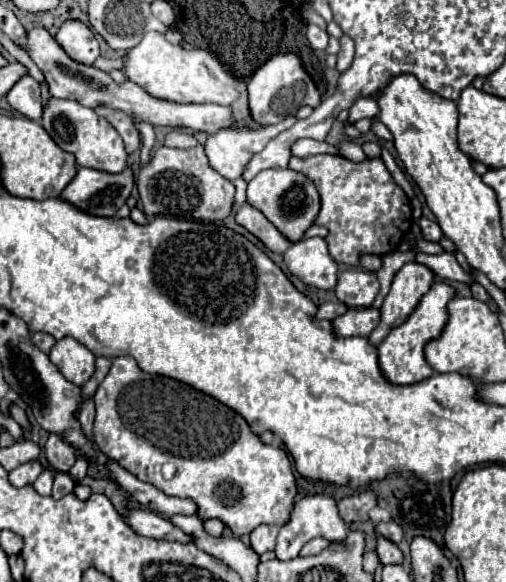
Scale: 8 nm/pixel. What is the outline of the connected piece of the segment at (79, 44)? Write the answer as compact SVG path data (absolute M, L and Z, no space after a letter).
M78 19L64 21L56 35L56 41L72 59L78 59L80 63L94 63L100 57L100 45L94 31L90 25Z

